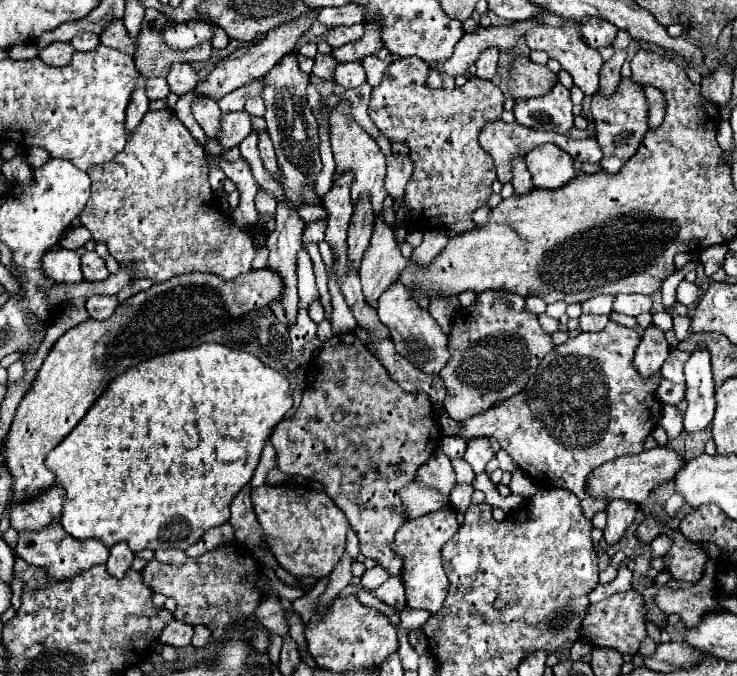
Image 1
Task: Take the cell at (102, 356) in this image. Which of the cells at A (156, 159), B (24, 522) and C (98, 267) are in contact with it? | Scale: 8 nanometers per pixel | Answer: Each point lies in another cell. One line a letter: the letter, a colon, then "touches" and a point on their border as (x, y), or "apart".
A: touches (204, 272)
B: touches (31, 499)
C: apart

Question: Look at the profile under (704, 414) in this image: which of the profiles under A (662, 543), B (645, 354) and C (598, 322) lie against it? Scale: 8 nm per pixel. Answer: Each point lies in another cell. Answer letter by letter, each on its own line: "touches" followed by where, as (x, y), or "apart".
A: apart
B: apart
C: apart

